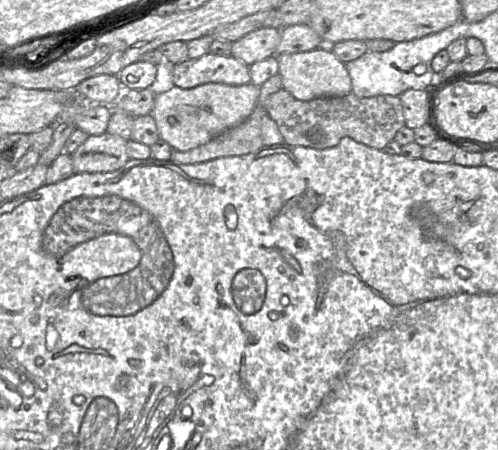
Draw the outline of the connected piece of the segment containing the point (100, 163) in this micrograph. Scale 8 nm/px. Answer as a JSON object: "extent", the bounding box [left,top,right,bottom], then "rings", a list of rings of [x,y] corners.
{"extent":[71,132,129,173],"rings":[[[107,132],[90,135],[71,155],[76,173],[111,172],[129,161],[127,141]]]}

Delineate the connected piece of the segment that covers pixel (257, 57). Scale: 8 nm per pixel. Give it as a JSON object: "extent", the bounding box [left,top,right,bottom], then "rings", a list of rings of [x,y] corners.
{"extent":[231,27,282,66],"rings":[[[261,27],[232,43],[231,56],[248,66],[276,55],[282,28]]]}

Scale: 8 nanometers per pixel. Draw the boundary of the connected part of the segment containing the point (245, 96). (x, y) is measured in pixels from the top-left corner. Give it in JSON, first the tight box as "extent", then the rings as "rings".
{"extent":[150,82,259,151],"rings":[[[252,82],[239,86],[206,83],[190,89],[173,86],[156,95],[150,115],[162,140],[173,149],[189,151],[243,123],[257,106],[259,90]]]}

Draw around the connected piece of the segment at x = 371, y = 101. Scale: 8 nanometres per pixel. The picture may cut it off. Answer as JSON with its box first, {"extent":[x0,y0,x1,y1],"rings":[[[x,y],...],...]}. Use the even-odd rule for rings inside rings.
{"extent":[264,88,405,150],"rings":[[[281,88],[266,98],[264,108],[276,122],[285,143],[314,149],[335,147],[342,138],[349,137],[371,148],[382,150],[405,126],[401,100],[399,96],[392,95],[358,97],[351,92],[345,96],[301,101]]]}

